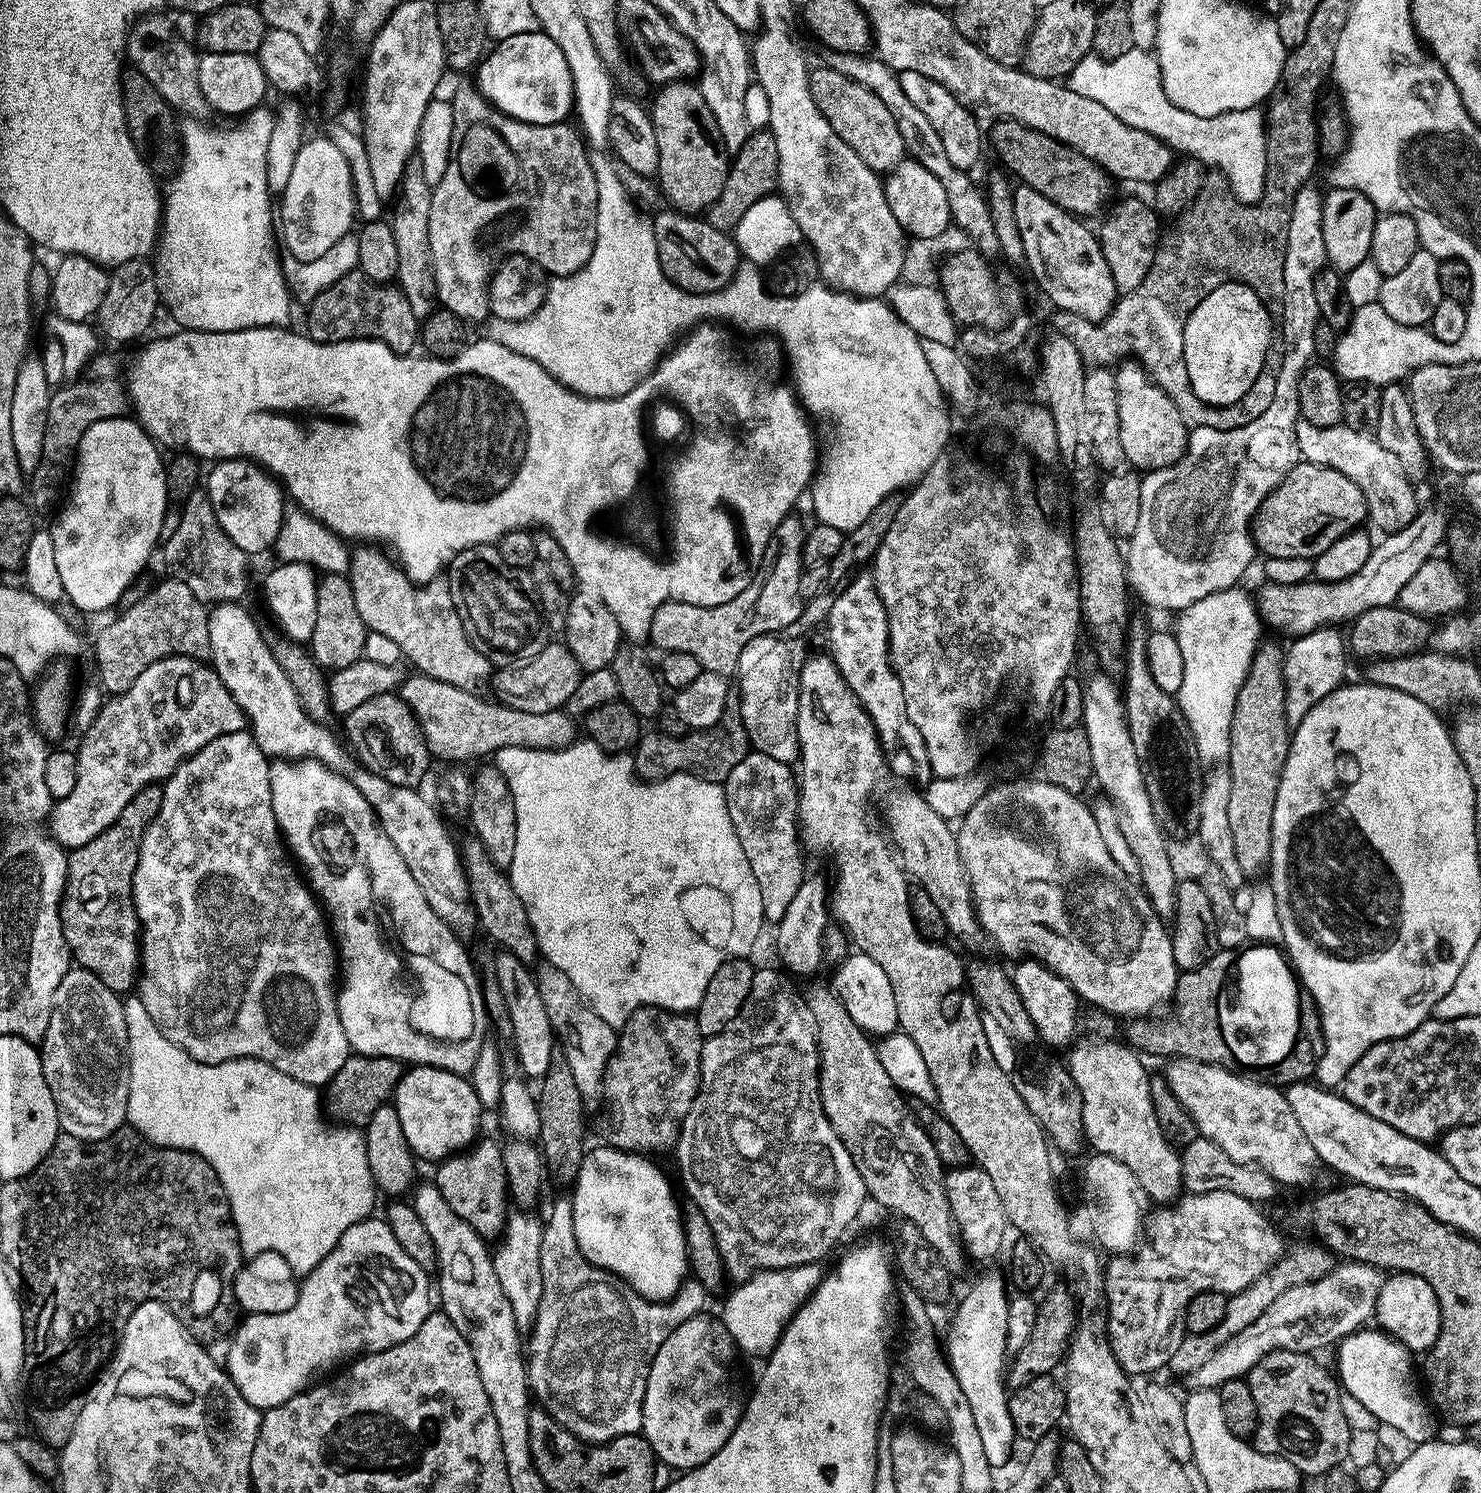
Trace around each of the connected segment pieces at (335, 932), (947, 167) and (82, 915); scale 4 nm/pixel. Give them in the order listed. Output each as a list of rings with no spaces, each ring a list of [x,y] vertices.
[[[276,760],[271,765],[270,771],[272,773],[270,790],[272,791],[272,805],[276,821],[291,855],[298,861],[307,883],[318,897],[319,903],[330,921],[330,931],[338,949],[338,964],[342,969],[342,983],[339,985],[336,1001],[338,1002],[338,1014],[342,1018],[342,1030],[346,1030],[349,1049],[361,1056],[389,1056],[412,1066],[429,1064],[431,1068],[450,1070],[454,1074],[467,1077],[480,1057],[482,1044],[481,1041],[468,1040],[476,1032],[478,1004],[477,1001],[476,1004],[472,1001],[472,991],[475,988],[477,991],[478,976],[476,980],[476,972],[472,969],[472,960],[468,957],[467,950],[464,949],[465,941],[452,932],[450,926],[446,926],[446,922],[442,922],[442,918],[438,918],[438,914],[434,914],[434,910],[430,910],[430,902],[426,902],[426,894],[422,894],[418,882],[414,882],[414,874],[410,874],[410,866],[406,866],[406,862],[402,862],[402,854],[398,854],[394,842],[390,842],[386,830],[382,830],[382,826],[377,822],[370,802],[366,802],[366,798],[362,798],[359,790],[348,781],[347,775],[328,768],[321,760],[297,760],[295,762]]]
[[[829,51],[827,55],[827,67],[846,74],[846,78],[866,86],[866,90],[870,90],[878,98],[882,98],[886,110],[890,110],[894,123],[898,125],[898,134],[902,134],[907,155],[911,159],[917,160],[922,166],[926,166],[926,170],[930,170],[930,174],[934,174],[934,178],[938,178],[938,182],[942,182],[942,186],[946,190],[946,202],[950,202],[952,224],[960,227],[972,239],[971,247],[985,258],[999,257],[1001,255],[1000,243],[998,234],[994,234],[994,222],[988,209],[985,189],[981,185],[979,188],[971,180],[973,177],[969,173],[958,170],[958,166],[954,166],[954,162],[950,162],[946,149],[942,147],[942,138],[938,138],[933,124],[923,116],[922,110],[918,110],[918,106],[914,106],[914,102],[910,102],[910,98],[906,98],[906,93],[903,92],[900,85],[899,75],[893,72],[890,66],[883,64],[879,58],[873,58],[868,54]]]
[[[153,786],[141,792],[129,804],[127,813],[113,822],[102,834],[98,834],[94,842],[86,842],[86,846],[73,848],[70,852],[68,887],[66,899],[60,908],[60,921],[64,926],[64,937],[71,959],[79,967],[93,972],[98,979],[106,982],[106,986],[110,986],[110,990],[118,994],[131,993],[137,987],[142,971],[142,948],[138,943],[138,933],[141,931],[140,917],[136,915],[136,902],[132,897],[132,879],[140,858],[144,829],[151,823],[163,797],[164,790],[160,786]]]

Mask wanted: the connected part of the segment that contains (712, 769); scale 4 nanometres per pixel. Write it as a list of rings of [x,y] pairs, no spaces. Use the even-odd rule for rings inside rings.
[[[739,718],[725,719],[715,728],[692,730],[681,740],[671,740],[660,732],[645,731],[634,749],[634,772],[645,782],[664,780],[679,772],[723,785],[728,775],[750,751],[749,740],[743,722]]]

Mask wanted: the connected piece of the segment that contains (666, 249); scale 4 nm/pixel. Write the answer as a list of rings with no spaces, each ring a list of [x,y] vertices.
[[[667,211],[658,213],[652,220],[658,258],[664,273],[687,292],[703,294],[727,288],[742,263],[735,239],[729,233],[710,226],[707,219],[686,212]]]

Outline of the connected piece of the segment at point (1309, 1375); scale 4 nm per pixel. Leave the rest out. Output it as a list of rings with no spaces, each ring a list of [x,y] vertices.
[[[1271,1352],[1265,1360],[1248,1371],[1247,1382],[1250,1394],[1258,1405],[1258,1426],[1254,1437],[1254,1447],[1268,1456],[1285,1459],[1297,1468],[1305,1477],[1323,1477],[1331,1468],[1339,1468],[1347,1461],[1350,1440],[1354,1428],[1346,1422],[1342,1388],[1337,1377],[1328,1373],[1311,1355],[1302,1352]]]

